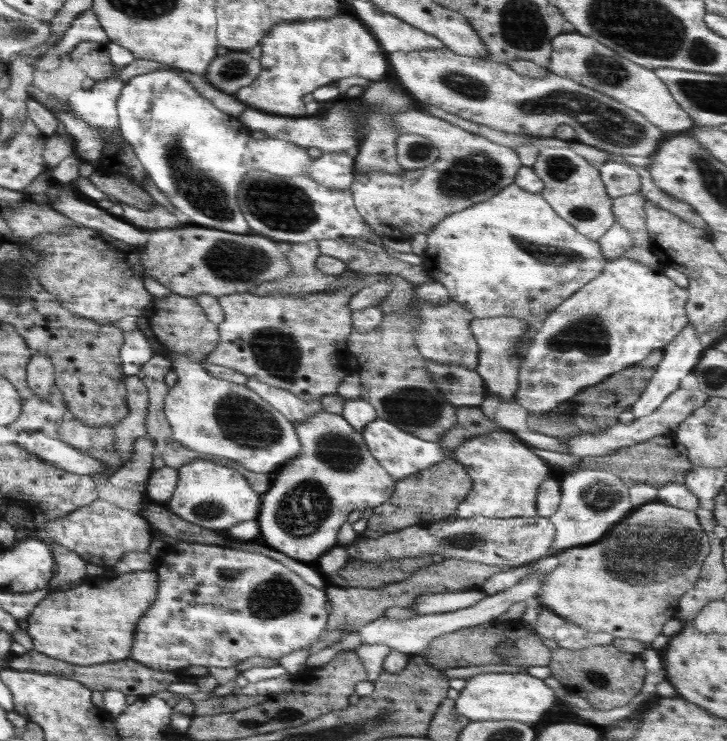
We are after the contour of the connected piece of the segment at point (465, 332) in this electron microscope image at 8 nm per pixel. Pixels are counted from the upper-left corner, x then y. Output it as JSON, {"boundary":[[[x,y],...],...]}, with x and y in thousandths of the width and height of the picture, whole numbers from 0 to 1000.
{"boundary":[[[623,406],[612,410],[576,408],[574,414],[576,440],[574,445],[568,445],[568,459],[572,462],[575,475],[586,484],[655,499],[659,493],[660,471],[645,443],[646,435],[653,432],[652,424]]]}

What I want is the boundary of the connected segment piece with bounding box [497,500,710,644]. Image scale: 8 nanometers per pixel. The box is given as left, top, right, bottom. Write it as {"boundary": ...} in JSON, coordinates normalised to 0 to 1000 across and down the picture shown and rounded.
{"boundary":[[[904,675],[893,676],[851,702],[817,734],[795,735],[768,745],[768,764],[748,772],[737,803],[710,812],[684,837],[715,837],[726,818],[748,818],[762,829],[817,853],[836,853],[846,861],[865,861],[897,869],[911,854],[911,845],[930,834],[933,810],[960,783],[964,764],[977,745],[977,733],[964,713],[956,690],[919,683]]]}

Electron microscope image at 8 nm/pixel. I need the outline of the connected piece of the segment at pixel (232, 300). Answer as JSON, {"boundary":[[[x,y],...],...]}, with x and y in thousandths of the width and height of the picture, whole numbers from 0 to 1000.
{"boundary":[[[494,385],[469,390],[462,395],[431,395],[417,399],[351,398],[345,394],[314,397],[298,405],[308,420],[308,435],[300,439],[303,460],[283,480],[283,490],[314,495],[343,509],[399,529],[417,543],[442,541],[450,533],[464,532],[465,520],[490,501],[483,497],[479,459],[484,451],[483,418],[477,414],[484,399],[495,391]]]}

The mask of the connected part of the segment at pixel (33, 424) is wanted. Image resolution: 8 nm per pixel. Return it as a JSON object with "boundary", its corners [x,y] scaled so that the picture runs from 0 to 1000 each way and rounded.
{"boundary":[[[74,521],[69,538],[55,538],[37,532],[25,564],[14,571],[11,578],[25,586],[52,582],[63,571],[83,565],[91,555],[94,552],[87,543],[84,529]]]}

